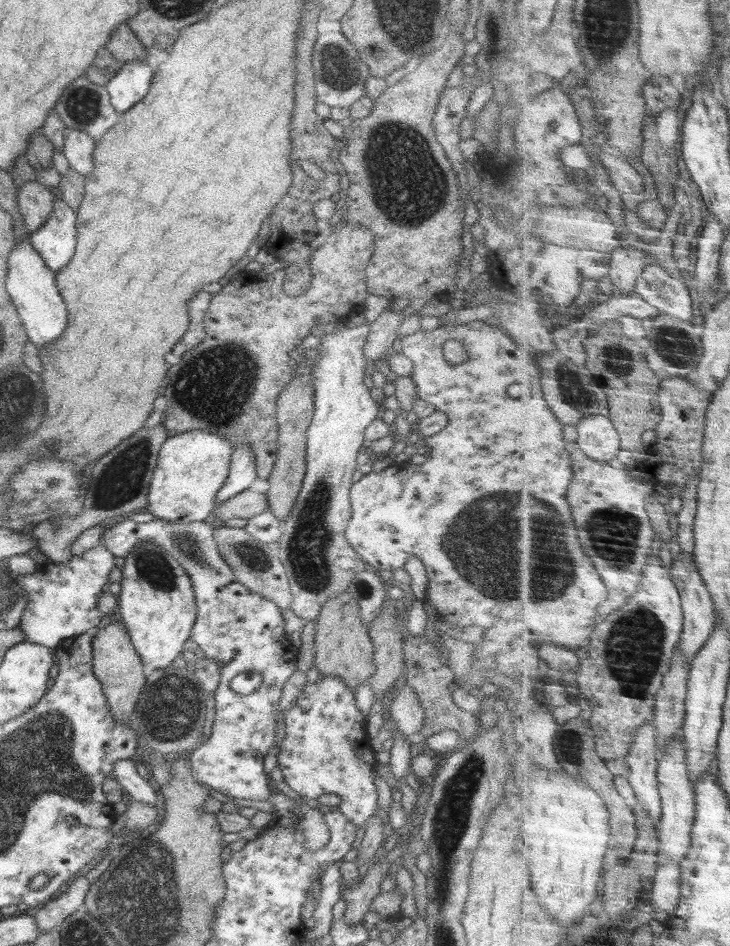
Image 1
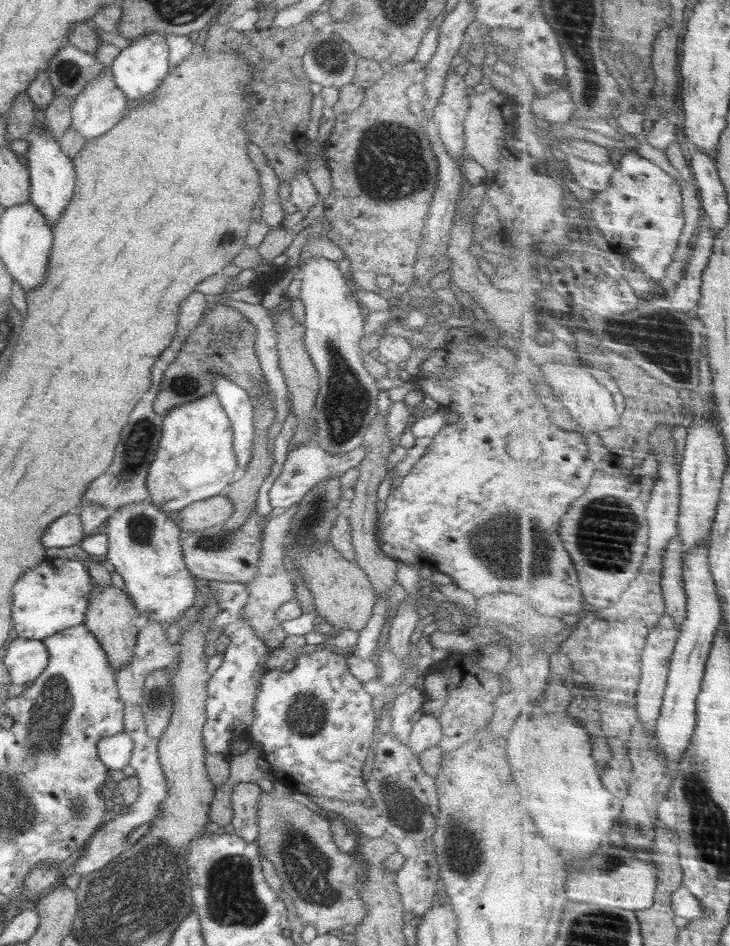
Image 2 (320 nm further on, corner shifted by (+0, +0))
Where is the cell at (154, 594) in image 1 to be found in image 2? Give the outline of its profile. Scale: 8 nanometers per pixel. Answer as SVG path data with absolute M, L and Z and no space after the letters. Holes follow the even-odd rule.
M151 500L126 504L110 511L105 520L108 562L122 576L125 593L140 616L158 621L163 629L177 621L194 604L196 587L182 554L183 531Z

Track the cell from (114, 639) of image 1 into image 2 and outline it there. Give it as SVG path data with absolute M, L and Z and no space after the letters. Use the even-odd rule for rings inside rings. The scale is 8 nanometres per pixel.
M93 583L84 616L83 625L98 640L112 672L122 672L122 668L126 668L132 662L139 634L135 623L138 614L134 609L134 602L125 591L116 588L112 583L106 586Z

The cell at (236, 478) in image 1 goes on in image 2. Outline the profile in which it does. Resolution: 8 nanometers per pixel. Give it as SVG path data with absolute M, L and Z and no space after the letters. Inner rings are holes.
M221 371L211 374L213 392L217 394L222 408L233 424L233 447L237 456L238 467L245 469L253 455L254 445L254 409L249 394L234 384Z

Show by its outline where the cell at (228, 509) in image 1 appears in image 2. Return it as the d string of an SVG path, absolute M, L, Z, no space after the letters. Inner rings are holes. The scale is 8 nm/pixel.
M223 494L192 502L179 510L174 521L184 534L221 525L234 512L233 502Z

